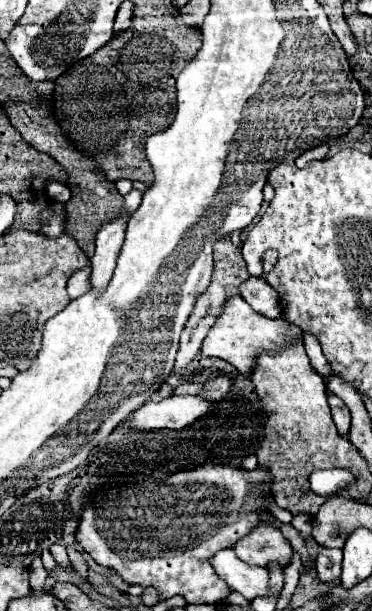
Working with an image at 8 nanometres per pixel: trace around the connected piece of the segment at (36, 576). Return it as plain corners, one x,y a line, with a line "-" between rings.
35,557
31,566
28,568
29,582
32,589
41,590
45,587
47,571
43,566
40,557

